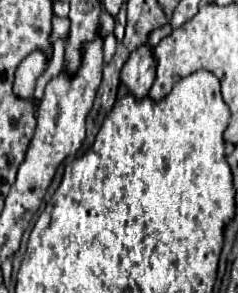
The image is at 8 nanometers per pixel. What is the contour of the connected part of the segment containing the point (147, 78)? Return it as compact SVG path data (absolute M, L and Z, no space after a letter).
M141 45L129 55L125 69L121 71L121 83L127 87L127 93L133 93L137 99L145 97L155 81L157 63L153 57L151 45Z

